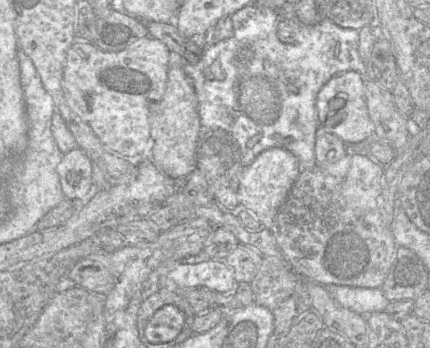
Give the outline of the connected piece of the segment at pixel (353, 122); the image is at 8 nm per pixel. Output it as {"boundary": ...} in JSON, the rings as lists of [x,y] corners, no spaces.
{"boundary":[[[349,70],[331,77],[316,97],[318,126],[336,135],[346,144],[356,144],[374,138],[374,125],[369,117],[364,88],[365,78]]]}

